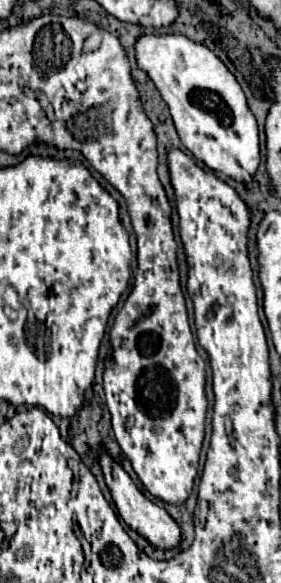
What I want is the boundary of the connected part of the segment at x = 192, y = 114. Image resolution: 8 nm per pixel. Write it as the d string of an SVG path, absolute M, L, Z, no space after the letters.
M144 35L136 43L136 61L144 69L166 101L174 125L178 129L182 145L206 167L230 175L236 181L250 183L260 163L260 137L256 117L248 109L244 91L230 69L202 43L196 43L184 35Z

